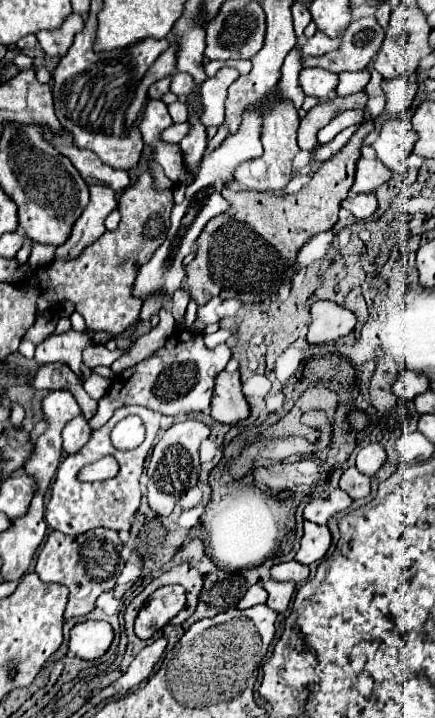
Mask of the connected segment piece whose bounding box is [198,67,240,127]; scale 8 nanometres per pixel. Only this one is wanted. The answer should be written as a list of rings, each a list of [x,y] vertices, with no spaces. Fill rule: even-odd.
[[[224,67],[214,77],[206,79],[202,87],[198,87],[200,93],[200,105],[202,105],[202,125],[206,127],[218,127],[224,119],[224,101],[228,95],[228,87],[238,79],[238,71]]]

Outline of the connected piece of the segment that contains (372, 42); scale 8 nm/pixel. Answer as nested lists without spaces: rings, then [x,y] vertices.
[[[374,15],[352,21],[342,35],[342,45],[336,51],[330,51],[322,57],[302,59],[304,67],[322,67],[332,73],[342,71],[360,71],[372,61],[378,53],[384,39],[384,29],[380,27]]]

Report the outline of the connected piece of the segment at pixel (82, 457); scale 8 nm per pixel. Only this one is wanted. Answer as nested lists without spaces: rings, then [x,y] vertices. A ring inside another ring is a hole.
[[[122,407],[112,415],[112,419],[104,427],[100,427],[98,431],[92,431],[92,437],[82,447],[82,451],[78,451],[76,455],[68,455],[58,467],[56,479],[50,487],[50,501],[48,501],[48,507],[46,507],[46,513],[44,513],[46,523],[52,529],[56,529],[60,533],[66,533],[70,537],[76,537],[76,535],[80,535],[88,529],[94,529],[94,527],[108,527],[108,529],[116,529],[116,531],[130,529],[132,517],[134,517],[136,509],[140,507],[140,497],[142,497],[140,475],[144,473],[144,463],[146,463],[148,451],[152,449],[154,439],[158,435],[160,417],[162,417],[160,413],[154,413],[146,407]],[[128,415],[138,415],[144,421],[146,439],[144,439],[142,445],[138,445],[130,451],[120,451],[112,445],[110,431],[114,429],[114,425],[120,419],[124,419]],[[106,455],[112,455],[120,465],[120,471],[114,479],[106,479],[106,481],[98,481],[98,483],[84,483],[84,481],[78,479],[78,473],[80,473],[82,467],[86,467],[90,463],[96,463],[98,459],[102,459]],[[94,519],[98,519],[98,523],[94,523]],[[106,519],[110,519],[110,523],[106,523]]]

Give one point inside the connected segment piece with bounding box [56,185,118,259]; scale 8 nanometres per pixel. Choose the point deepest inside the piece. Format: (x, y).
(90, 225)

